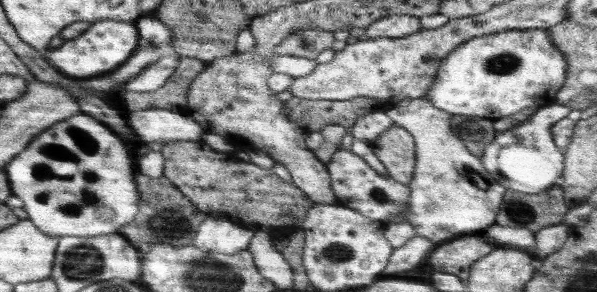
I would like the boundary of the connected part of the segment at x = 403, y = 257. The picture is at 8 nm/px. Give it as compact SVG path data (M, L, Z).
M414 235L404 246L394 248L389 264L383 271L384 274L398 274L398 272L406 272L406 270L414 268L424 256L428 256L428 252L432 248L434 248L434 244L428 238Z

